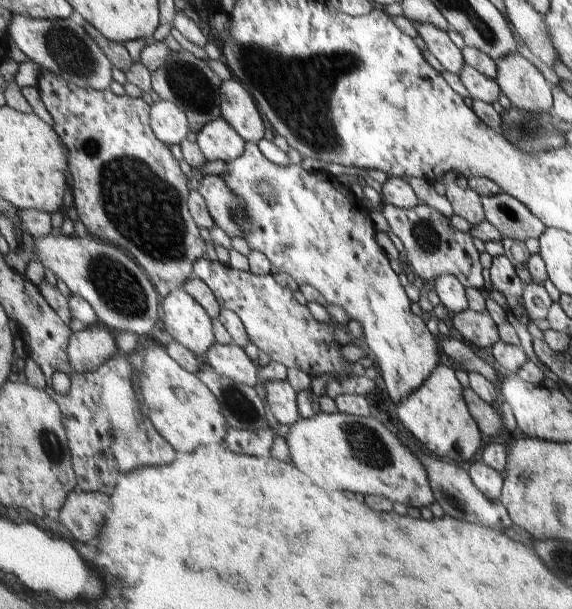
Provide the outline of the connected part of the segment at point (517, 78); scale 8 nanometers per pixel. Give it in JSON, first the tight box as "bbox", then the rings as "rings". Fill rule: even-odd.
{"bbox":[497,52,554,113],"rings":[[[518,52],[498,63],[497,80],[513,106],[533,113],[549,112],[554,107],[552,84]]]}

